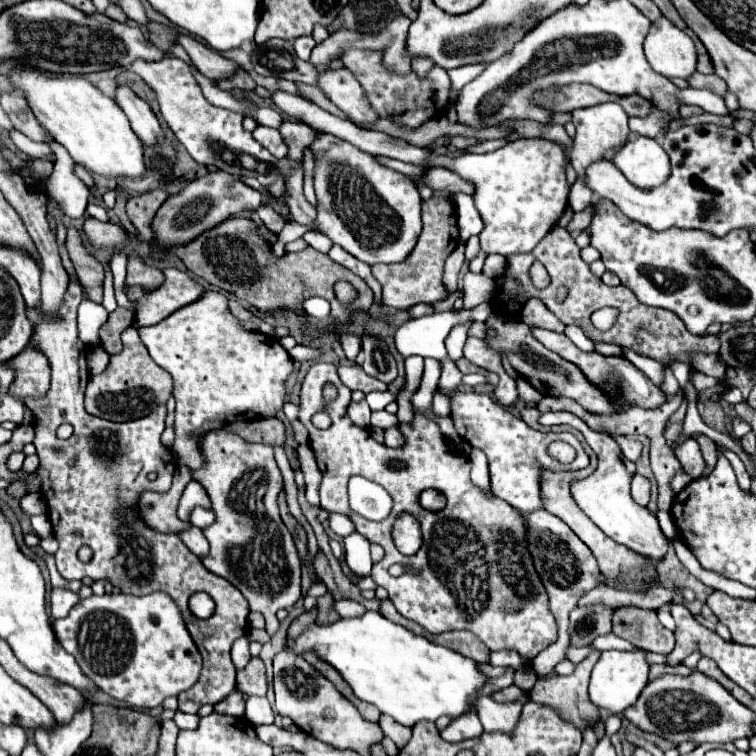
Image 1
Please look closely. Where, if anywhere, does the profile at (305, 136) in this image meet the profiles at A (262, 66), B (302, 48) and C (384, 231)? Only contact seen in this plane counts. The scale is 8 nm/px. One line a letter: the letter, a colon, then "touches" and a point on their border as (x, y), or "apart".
A: apart
B: apart
C: touches (314, 138)

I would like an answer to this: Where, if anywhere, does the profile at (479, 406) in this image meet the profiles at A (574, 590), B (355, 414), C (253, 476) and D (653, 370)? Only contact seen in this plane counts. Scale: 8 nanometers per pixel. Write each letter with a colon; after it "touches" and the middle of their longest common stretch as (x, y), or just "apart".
A: touches (533, 510)
B: apart
C: apart
D: apart

